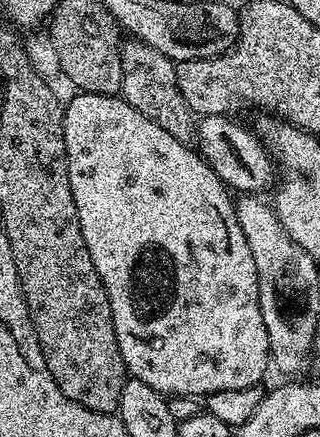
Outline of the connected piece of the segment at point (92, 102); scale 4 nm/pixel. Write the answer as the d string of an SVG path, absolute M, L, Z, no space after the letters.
M79 92L64 105L62 122L64 123L64 143L68 159L68 179L72 183L72 199L80 219L80 231L92 255L92 263L106 288L106 294L112 307L112 319L120 355L126 364L127 374L140 383L148 383L157 393L170 397L197 397L204 399L216 391L236 391L240 387L252 387L261 382L266 373L266 365L271 364L268 331L264 327L264 315L260 315L258 298L258 276L248 239L240 231L236 219L231 190L212 171L212 167L187 142L176 139L164 131L152 119L140 115L136 107L123 101L118 95L100 95L99 93Z

